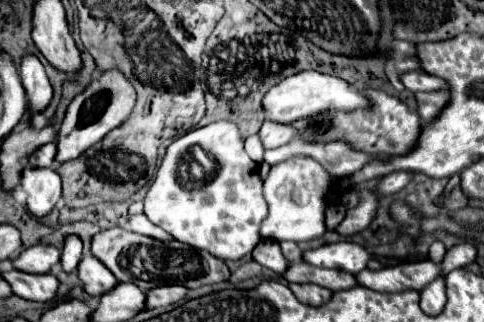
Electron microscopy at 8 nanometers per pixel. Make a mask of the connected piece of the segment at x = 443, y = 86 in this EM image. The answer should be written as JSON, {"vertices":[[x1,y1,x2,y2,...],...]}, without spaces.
{"vertices":[[423,70,407,72,401,76,403,84,411,92,437,92,437,90,449,90,445,80,439,80,439,76,431,76]]}

